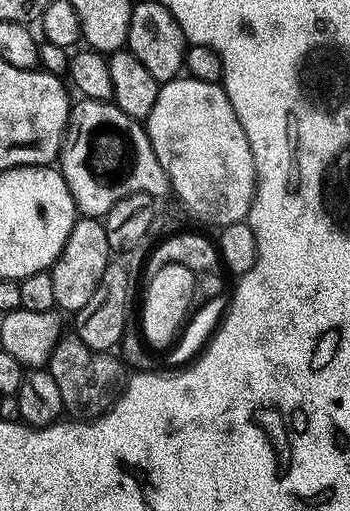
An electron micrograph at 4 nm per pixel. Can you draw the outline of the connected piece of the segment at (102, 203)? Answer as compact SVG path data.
M83 99L72 106L71 118L67 120L67 134L63 137L61 152L61 170L63 180L67 182L67 188L75 202L76 212L83 217L105 217L119 201L131 194L159 197L169 191L167 174L165 169L161 169L161 161L157 161L157 153L153 153L146 126L113 104L114 102L101 99Z

